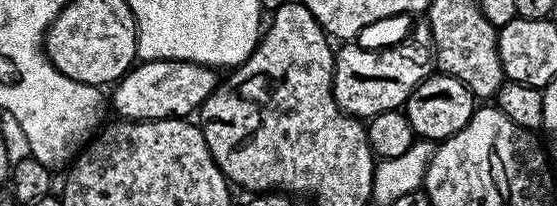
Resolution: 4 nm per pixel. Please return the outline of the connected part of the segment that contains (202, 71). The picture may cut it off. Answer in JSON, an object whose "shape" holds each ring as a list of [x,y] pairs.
{"shape":[[[144,60],[113,85],[112,108],[124,120],[181,120],[190,118],[202,103],[218,89],[220,76],[207,64],[183,60]]]}

